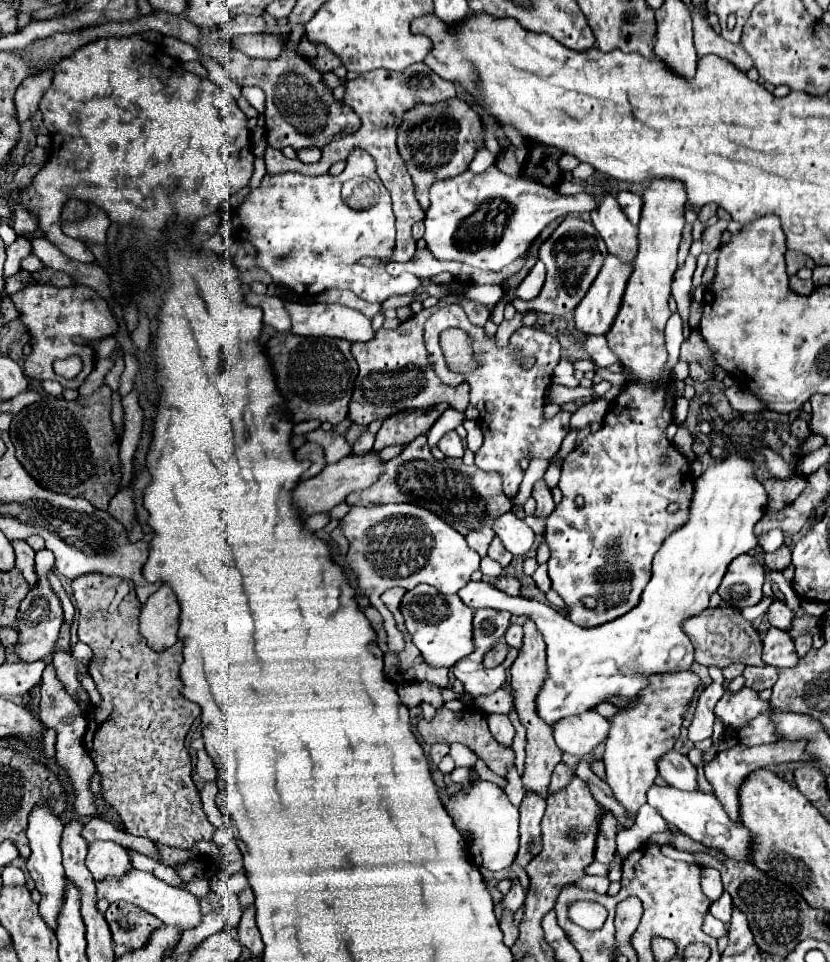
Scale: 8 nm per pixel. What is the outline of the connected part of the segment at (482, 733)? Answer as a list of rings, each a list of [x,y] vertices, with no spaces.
[[[466,705],[460,711],[450,711],[446,707],[442,707],[442,709],[436,711],[436,715],[434,715],[432,721],[420,721],[418,723],[418,731],[420,731],[420,735],[424,737],[424,741],[428,745],[434,745],[434,743],[462,743],[462,745],[466,745],[496,775],[504,775],[506,769],[508,769],[508,765],[514,763],[512,749],[510,747],[502,747],[500,743],[496,743],[496,739],[488,731],[488,713],[484,713],[482,709],[478,709],[474,705]]]

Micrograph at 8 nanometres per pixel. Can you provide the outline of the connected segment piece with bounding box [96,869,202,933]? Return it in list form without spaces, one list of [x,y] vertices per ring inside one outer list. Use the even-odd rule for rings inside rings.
[[[134,869],[122,881],[108,879],[108,881],[102,881],[102,883],[96,883],[96,889],[98,889],[98,899],[108,899],[110,903],[116,901],[116,899],[130,901],[130,903],[142,907],[144,911],[156,915],[162,923],[182,929],[182,933],[188,931],[188,929],[198,927],[200,921],[202,921],[200,905],[198,905],[198,899],[194,895],[190,895],[186,889],[178,889],[178,887],[166,885],[164,881],[156,879],[152,873],[144,873],[144,871],[136,871]]]

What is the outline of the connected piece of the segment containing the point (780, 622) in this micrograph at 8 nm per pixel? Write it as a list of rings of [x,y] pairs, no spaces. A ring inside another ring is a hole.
[[[774,601],[768,609],[768,621],[772,627],[778,627],[782,631],[788,631],[792,627],[792,619],[794,619],[794,611],[784,603],[784,601]]]

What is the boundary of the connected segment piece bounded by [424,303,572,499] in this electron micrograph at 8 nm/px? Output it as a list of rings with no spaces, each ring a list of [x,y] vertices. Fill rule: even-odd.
[[[456,303],[438,307],[424,325],[424,341],[428,349],[428,359],[436,367],[436,375],[442,377],[444,383],[450,383],[452,377],[462,377],[460,381],[468,381],[470,385],[470,403],[478,407],[480,417],[480,429],[484,433],[484,443],[476,453],[476,465],[482,471],[498,471],[504,479],[504,493],[508,499],[514,499],[522,481],[524,471],[520,469],[520,459],[552,459],[560,451],[562,439],[568,435],[568,423],[572,413],[558,413],[552,419],[544,419],[544,399],[546,399],[546,387],[552,381],[552,371],[560,359],[560,343],[556,337],[538,331],[520,327],[508,347],[498,347],[494,343],[494,337],[486,337],[482,327],[476,327],[468,321],[464,309]],[[458,327],[464,333],[470,335],[472,345],[476,347],[478,367],[470,373],[454,373],[448,369],[442,347],[440,347],[440,333],[444,329]],[[516,351],[520,355],[534,355],[536,365],[532,369],[522,369],[520,363],[516,363]]]

